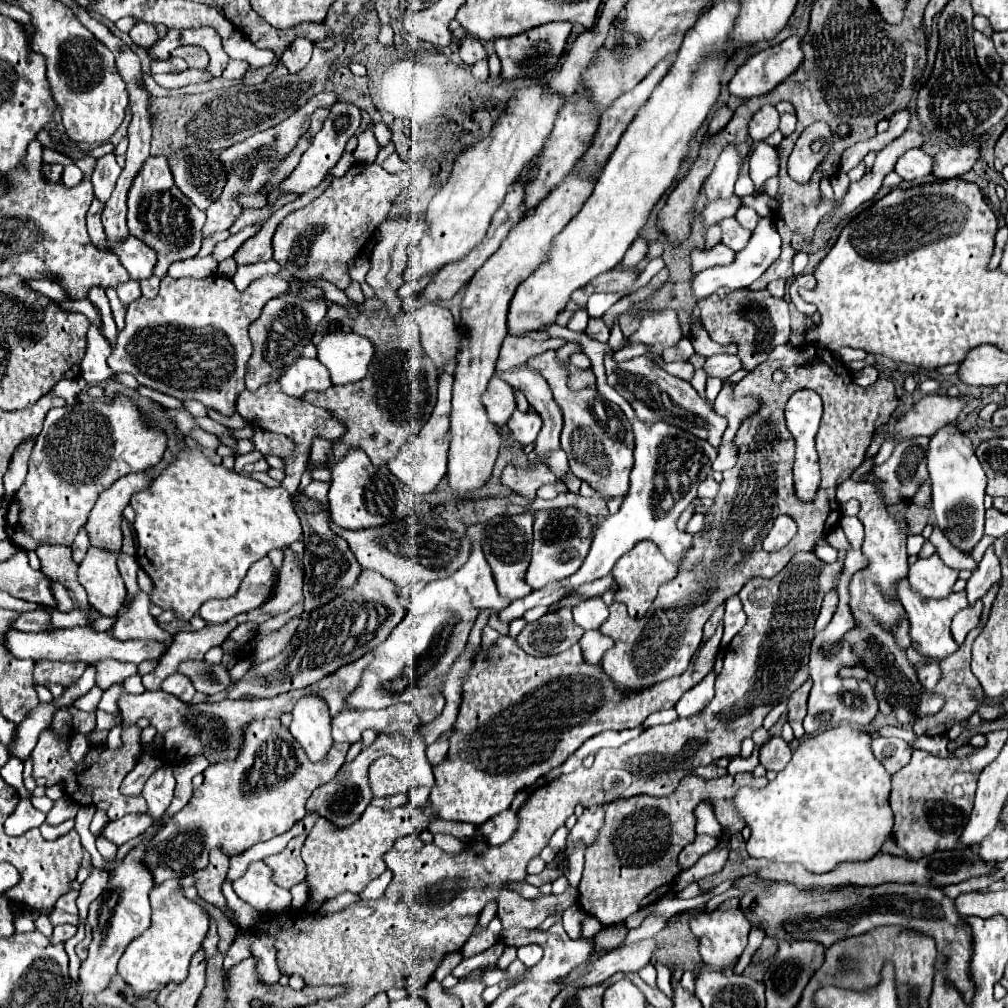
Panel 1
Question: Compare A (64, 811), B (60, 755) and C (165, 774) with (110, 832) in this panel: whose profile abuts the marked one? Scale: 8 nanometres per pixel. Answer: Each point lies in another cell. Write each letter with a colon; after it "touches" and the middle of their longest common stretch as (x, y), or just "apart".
A: apart
B: touches (127, 814)
C: touches (151, 816)

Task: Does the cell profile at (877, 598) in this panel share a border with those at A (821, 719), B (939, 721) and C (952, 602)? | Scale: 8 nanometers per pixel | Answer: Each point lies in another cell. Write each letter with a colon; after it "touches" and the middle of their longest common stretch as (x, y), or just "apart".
A: touches (848, 591)
B: touches (937, 711)
C: touches (900, 600)

